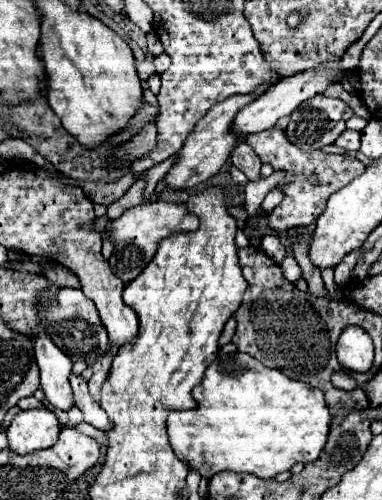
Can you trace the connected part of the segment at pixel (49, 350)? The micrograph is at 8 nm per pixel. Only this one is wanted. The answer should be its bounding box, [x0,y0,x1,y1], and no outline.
[34,333,74,411]

